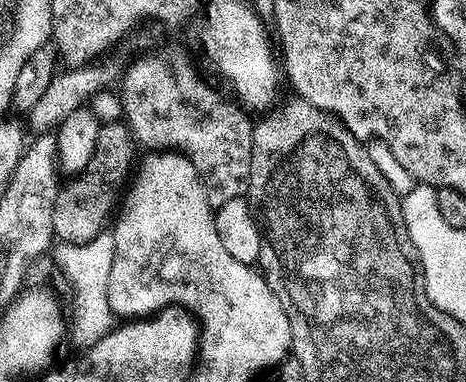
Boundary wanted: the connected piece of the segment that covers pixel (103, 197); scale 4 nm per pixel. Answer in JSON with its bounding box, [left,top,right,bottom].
[53,121,137,246]

